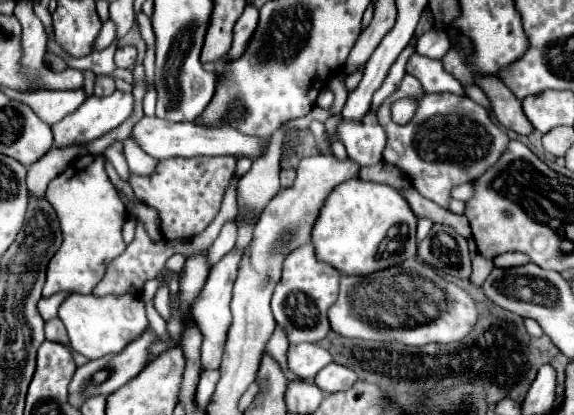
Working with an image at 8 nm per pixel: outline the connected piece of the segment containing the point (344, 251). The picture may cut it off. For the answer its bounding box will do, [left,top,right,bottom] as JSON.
[312,179,416,275]

